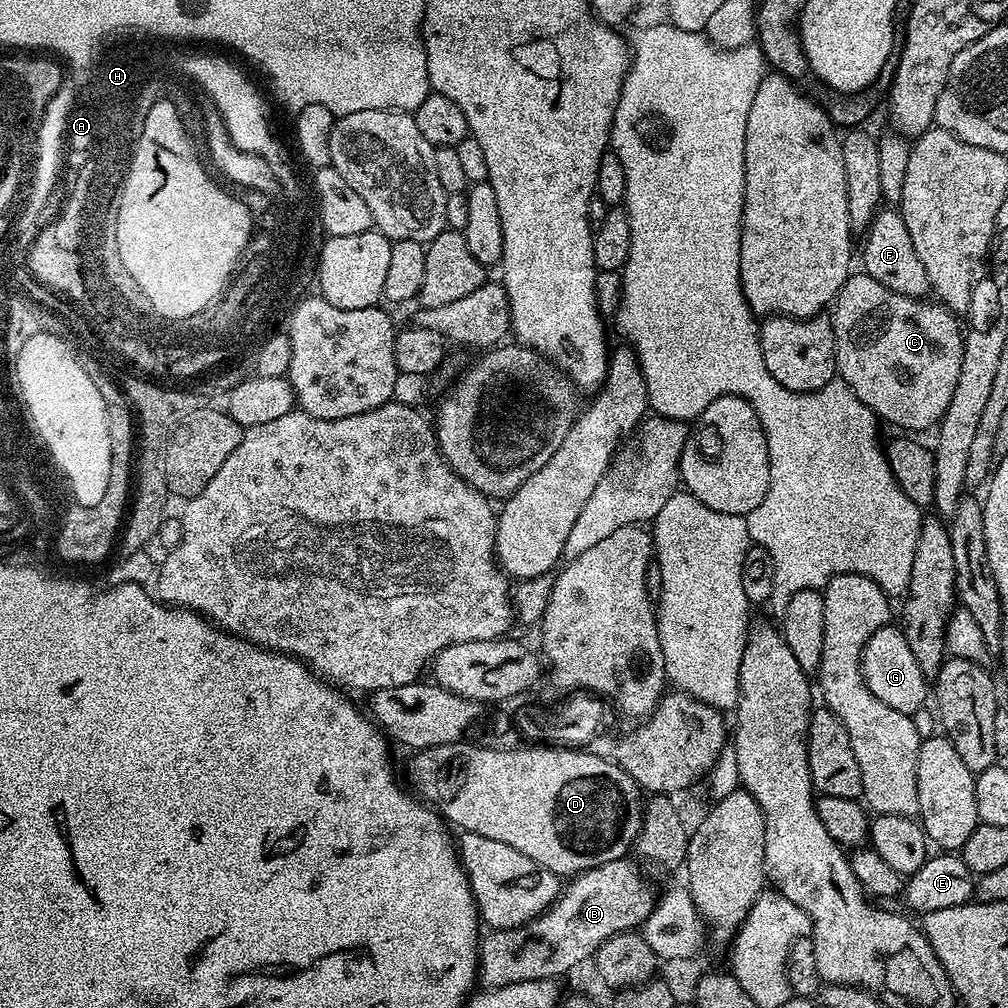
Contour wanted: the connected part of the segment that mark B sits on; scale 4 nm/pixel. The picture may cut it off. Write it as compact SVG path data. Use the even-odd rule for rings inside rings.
M625 858L580 872L561 887L556 901L542 915L517 928L489 931L478 944L479 983L491 990L530 980L556 980L566 975L571 968L578 967L583 960L591 961L602 942L606 942L614 934L639 929L644 920L650 918L658 899L658 892L648 885L648 880L640 873L639 867L641 865L635 859Z

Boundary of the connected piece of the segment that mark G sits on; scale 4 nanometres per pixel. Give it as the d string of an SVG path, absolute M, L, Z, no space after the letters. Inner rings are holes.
M890 622L882 630L874 630L874 634L870 634L870 642L866 642L862 650L860 665L866 686L870 686L870 691L881 702L886 702L890 710L915 717L916 711L927 700L929 703L929 677L922 674L922 666L918 666L918 658L914 658L914 650L910 650L910 642L906 642L903 627L896 625L895 628L895 623Z

